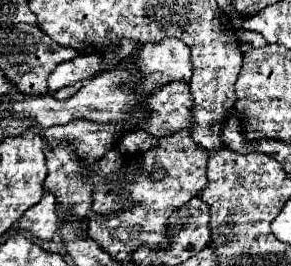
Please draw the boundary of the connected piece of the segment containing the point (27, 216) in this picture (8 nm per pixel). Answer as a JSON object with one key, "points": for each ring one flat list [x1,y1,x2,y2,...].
{"points":[[44,190,42,200,24,212,24,216,18,220,18,226,30,230,34,236,42,240,52,240,58,230,58,212,54,194,50,194,50,190]]}

